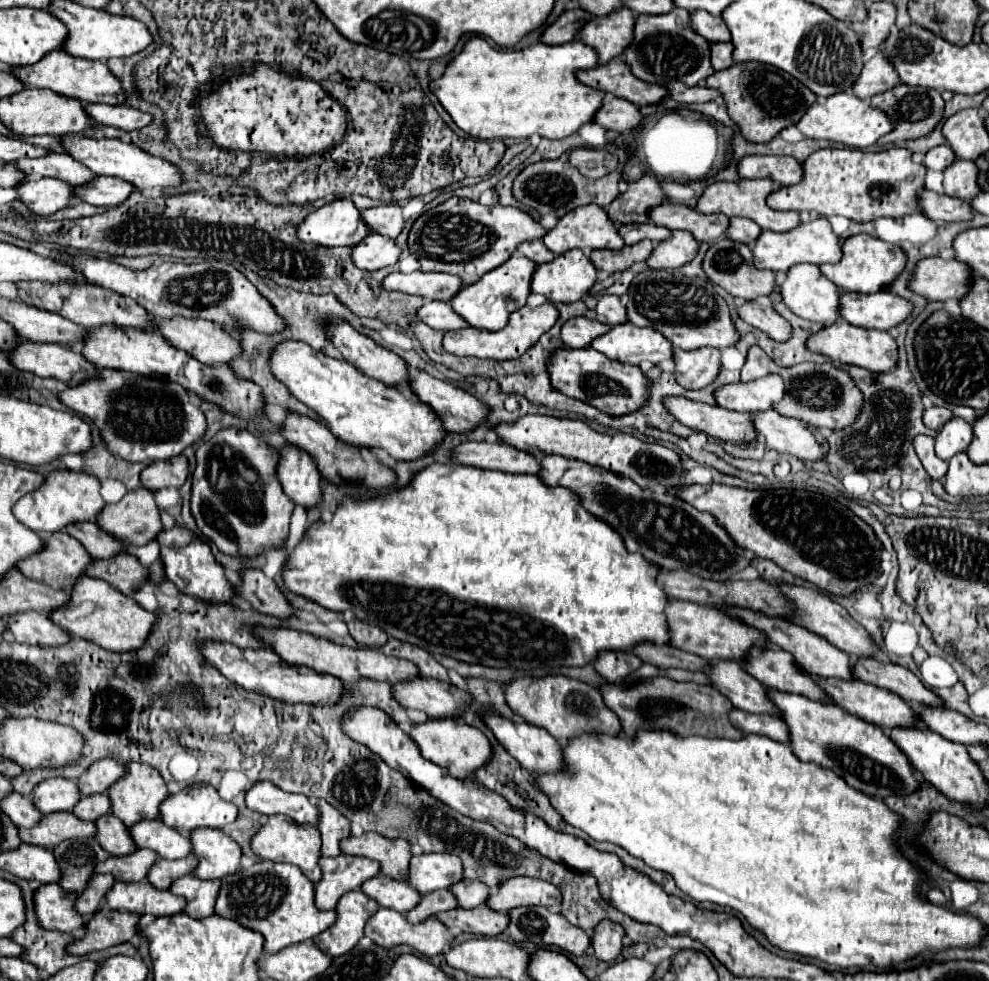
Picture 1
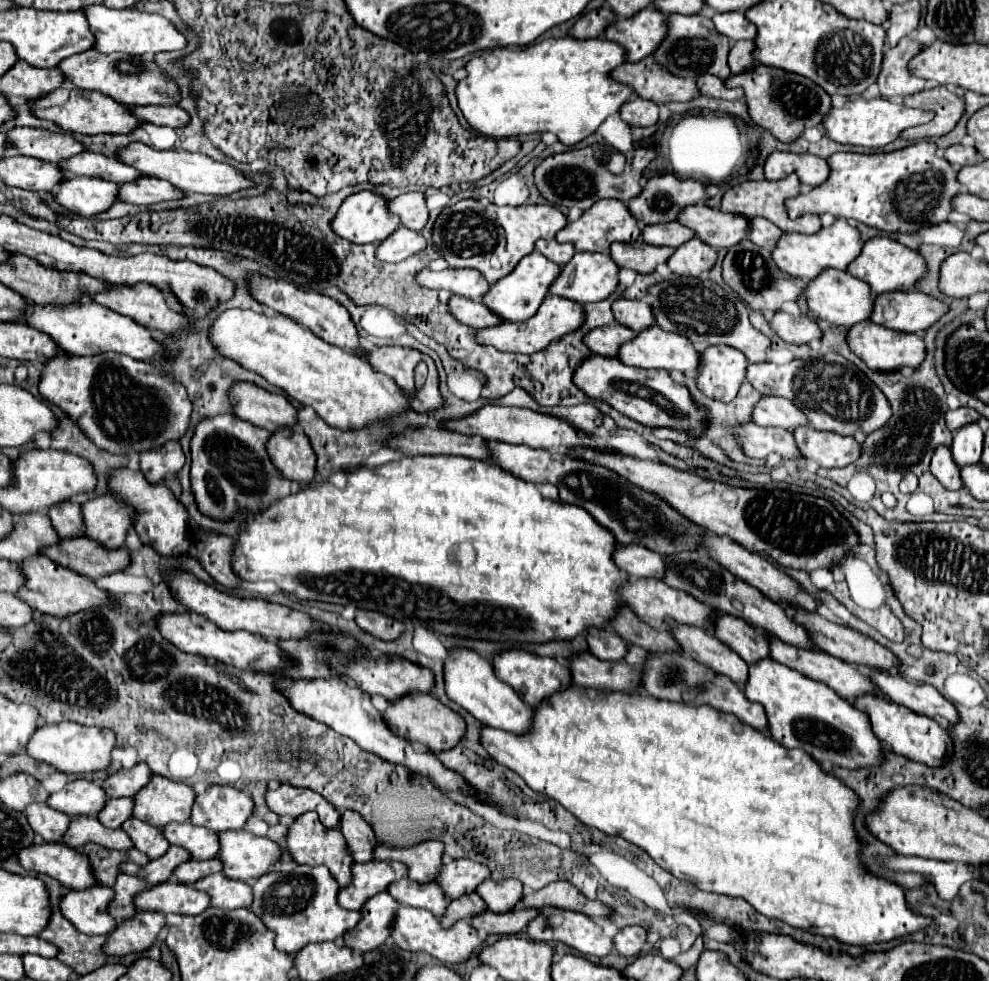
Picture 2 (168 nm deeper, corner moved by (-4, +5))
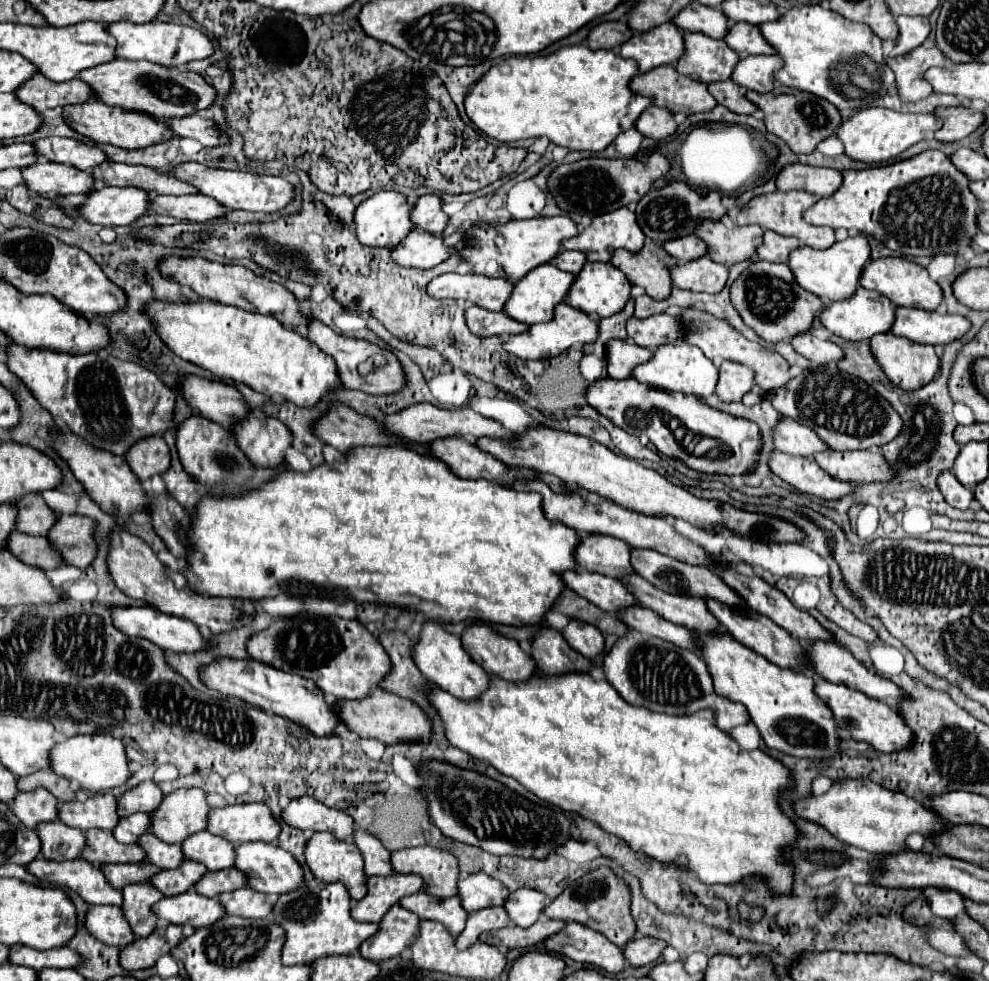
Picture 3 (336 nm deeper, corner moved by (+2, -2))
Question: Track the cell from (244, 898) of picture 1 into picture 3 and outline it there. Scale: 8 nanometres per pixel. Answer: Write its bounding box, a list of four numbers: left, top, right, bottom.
[272,883,378,965]

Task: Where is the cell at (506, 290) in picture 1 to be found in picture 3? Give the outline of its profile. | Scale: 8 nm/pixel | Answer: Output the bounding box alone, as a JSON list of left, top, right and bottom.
[504,263,576,325]

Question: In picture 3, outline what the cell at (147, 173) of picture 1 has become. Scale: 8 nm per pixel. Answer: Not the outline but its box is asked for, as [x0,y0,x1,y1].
[170,163,296,213]

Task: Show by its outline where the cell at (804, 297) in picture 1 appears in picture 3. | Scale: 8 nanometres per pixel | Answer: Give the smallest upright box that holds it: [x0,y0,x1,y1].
[820,287,896,341]

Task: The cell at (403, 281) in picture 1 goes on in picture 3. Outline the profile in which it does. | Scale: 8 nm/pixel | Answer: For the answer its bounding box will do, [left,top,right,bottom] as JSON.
[428,273,514,311]

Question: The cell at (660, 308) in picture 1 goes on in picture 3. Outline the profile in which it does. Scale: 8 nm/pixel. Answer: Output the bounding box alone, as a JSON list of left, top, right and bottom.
[680,309,792,407]

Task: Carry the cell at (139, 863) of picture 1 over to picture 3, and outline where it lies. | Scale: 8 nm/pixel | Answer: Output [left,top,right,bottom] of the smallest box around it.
[150,859,208,895]

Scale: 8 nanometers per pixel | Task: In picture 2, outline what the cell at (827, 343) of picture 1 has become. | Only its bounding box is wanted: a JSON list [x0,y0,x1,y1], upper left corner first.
[846,322,924,372]

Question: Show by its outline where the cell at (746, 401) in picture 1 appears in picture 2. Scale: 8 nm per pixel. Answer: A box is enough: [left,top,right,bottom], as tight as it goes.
[752,394,808,432]

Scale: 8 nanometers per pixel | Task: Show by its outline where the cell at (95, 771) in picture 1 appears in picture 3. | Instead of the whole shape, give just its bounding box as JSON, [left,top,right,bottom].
[118,781,164,817]

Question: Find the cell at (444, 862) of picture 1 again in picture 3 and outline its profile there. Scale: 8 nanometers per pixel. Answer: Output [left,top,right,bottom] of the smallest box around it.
[458,873,510,911]

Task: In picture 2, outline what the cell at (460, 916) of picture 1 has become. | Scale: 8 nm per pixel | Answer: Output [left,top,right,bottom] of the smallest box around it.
[472,908,536,936]

